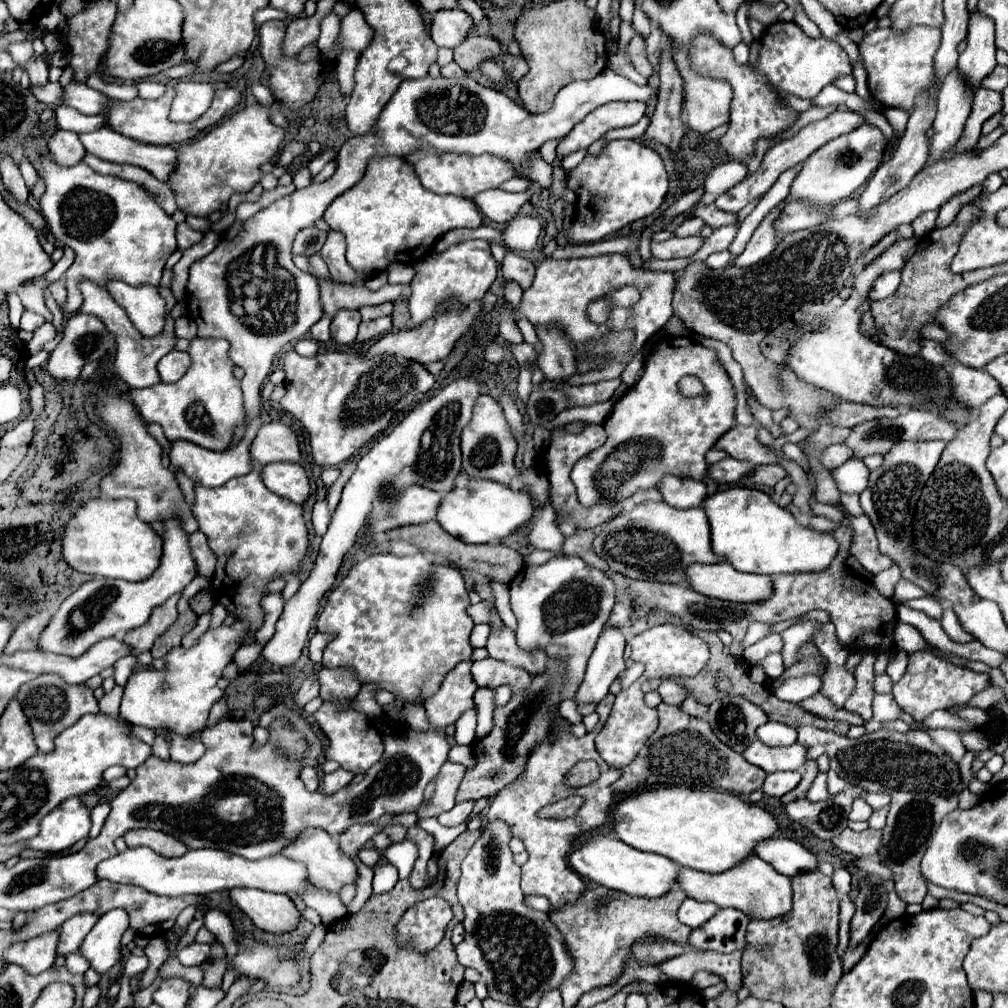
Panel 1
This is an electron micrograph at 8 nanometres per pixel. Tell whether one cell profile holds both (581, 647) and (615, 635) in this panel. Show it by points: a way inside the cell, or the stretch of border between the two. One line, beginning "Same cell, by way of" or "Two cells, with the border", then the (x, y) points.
Two cells, with the border (573, 699), (578, 686), (580, 686), (581, 681), (584, 679), (588, 660), (603, 629)

